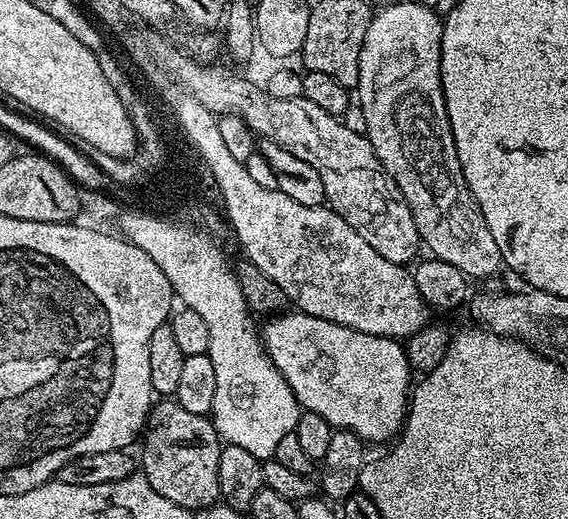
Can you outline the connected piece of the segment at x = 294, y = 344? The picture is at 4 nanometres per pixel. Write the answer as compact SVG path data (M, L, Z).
M284 311L268 321L271 322L261 329L263 350L267 352L268 359L273 367L277 367L285 383L289 383L300 410L321 415L321 419L325 419L332 430L347 429L356 433L364 443L390 442L402 430L409 394L413 388L413 366L407 358L406 348L396 338L365 335L329 319L317 319L298 311Z

